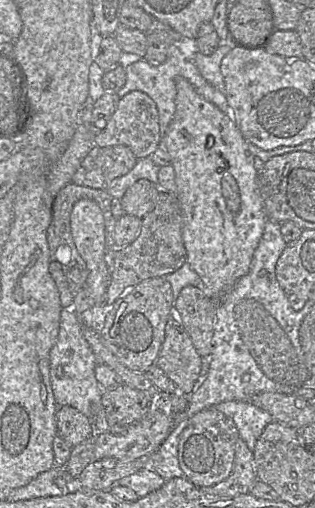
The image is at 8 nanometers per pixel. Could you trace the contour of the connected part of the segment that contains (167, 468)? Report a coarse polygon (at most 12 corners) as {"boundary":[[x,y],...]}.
{"boundary":[[181,419],[155,453],[149,467],[165,481],[186,478],[178,461]]}

